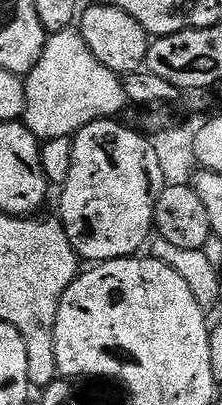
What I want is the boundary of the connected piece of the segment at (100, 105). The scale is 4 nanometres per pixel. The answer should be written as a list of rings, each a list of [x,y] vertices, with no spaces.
[[[78,28],[52,32],[43,57],[25,77],[23,122],[38,140],[75,135],[93,120],[119,115],[128,104],[124,82],[87,48]]]

